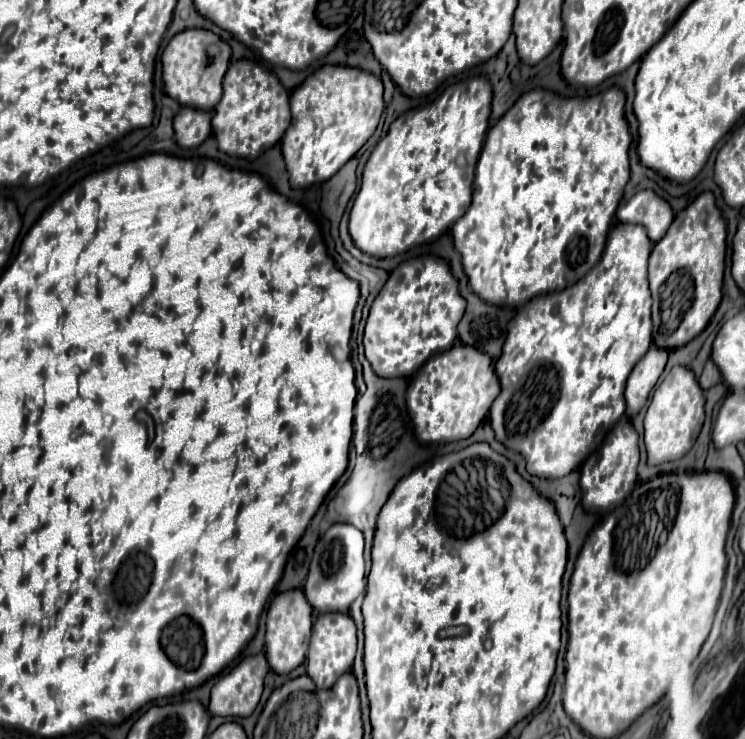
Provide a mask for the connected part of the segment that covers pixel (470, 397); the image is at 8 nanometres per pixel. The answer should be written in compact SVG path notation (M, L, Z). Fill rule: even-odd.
M456 345L450 347L448 351L442 351L440 355L432 355L432 359L428 359L428 363L424 363L424 367L420 367L416 377L410 381L406 393L406 405L414 421L416 437L424 443L446 443L470 437L474 429L486 419L488 409L492 401L498 397L498 393L500 393L500 381L494 373L490 355L484 355L484 351L476 351L476 347L468 345Z

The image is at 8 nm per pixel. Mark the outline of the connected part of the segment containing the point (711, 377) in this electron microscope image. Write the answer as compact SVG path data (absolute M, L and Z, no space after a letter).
M708 359L706 363L704 363L704 369L702 369L702 375L700 375L700 385L702 385L702 389L708 389L708 387L712 387L714 383L718 383L722 377L720 377L720 371L718 371L718 367L714 365L714 361L712 359Z

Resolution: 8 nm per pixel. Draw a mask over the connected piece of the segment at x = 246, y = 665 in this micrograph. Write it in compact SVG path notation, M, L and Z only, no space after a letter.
M264 653L244 657L214 683L208 711L224 717L248 717L260 701L268 669Z

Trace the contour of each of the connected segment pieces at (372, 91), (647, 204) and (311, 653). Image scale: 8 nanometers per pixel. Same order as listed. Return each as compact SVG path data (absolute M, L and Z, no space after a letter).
M324 65L290 95L292 121L282 139L282 155L294 189L330 179L376 131L384 111L384 87L358 67Z
M652 189L638 191L630 201L626 201L618 209L616 215L622 223L644 225L648 231L648 237L654 243L668 231L674 219L672 207L662 197L658 197Z
M344 613L344 615L318 615L314 627L312 627L312 637L310 637L310 649L306 655L306 671L312 677L312 681L320 689L328 689L334 685L334 681L352 669L356 653L356 623L354 619Z

